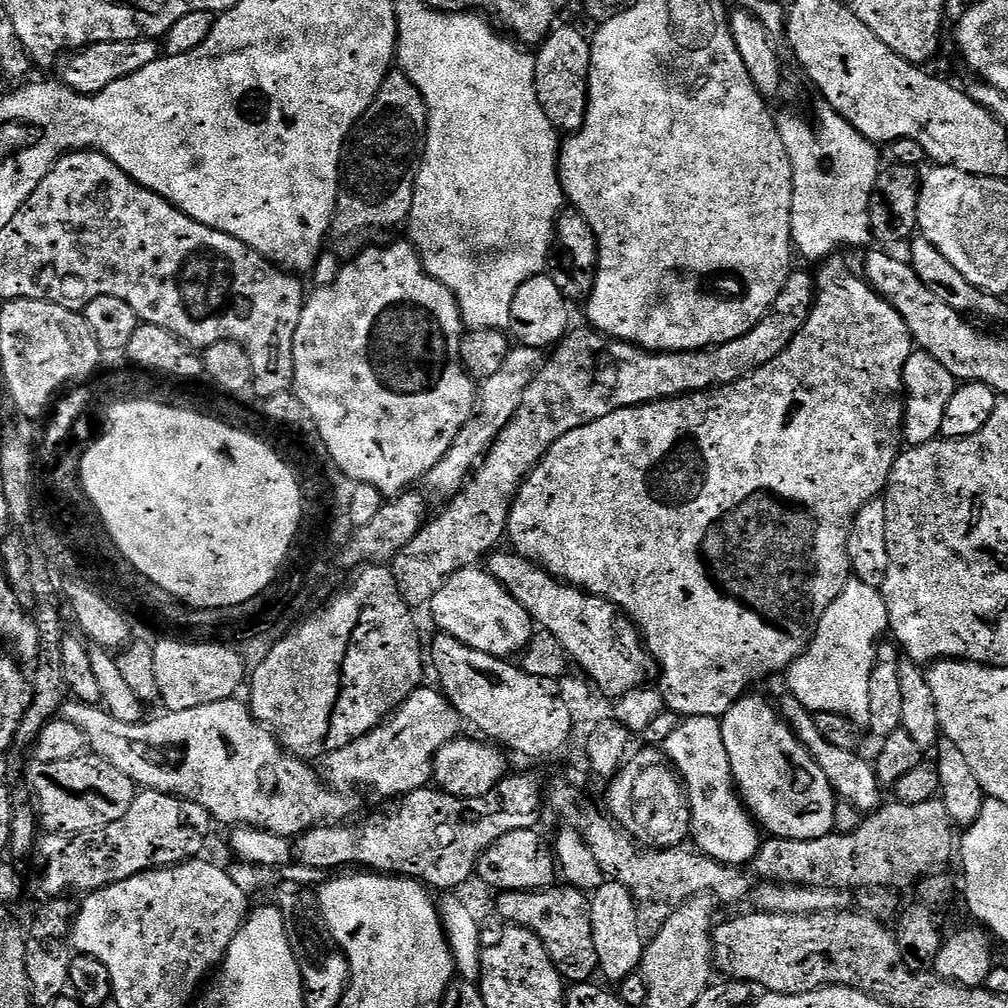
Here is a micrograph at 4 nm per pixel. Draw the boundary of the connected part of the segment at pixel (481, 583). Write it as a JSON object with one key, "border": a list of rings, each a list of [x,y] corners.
{"border":[[[480,566],[448,576],[442,590],[434,594],[430,611],[441,633],[458,638],[458,642],[474,650],[501,658],[523,653],[534,631],[530,614],[526,614],[526,610],[506,594],[504,587]]]}

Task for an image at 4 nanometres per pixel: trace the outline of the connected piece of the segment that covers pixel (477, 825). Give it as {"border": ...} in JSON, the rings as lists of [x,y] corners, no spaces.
{"border":[[[520,772],[517,776],[513,774],[505,775],[502,782],[498,782],[498,786],[494,786],[494,790],[490,790],[490,794],[482,794],[482,798],[466,798],[460,800],[456,796],[451,796],[440,791],[435,786],[427,788],[419,788],[413,792],[407,792],[405,796],[399,797],[395,802],[388,802],[381,812],[372,812],[365,818],[361,824],[352,824],[356,822],[329,822],[319,826],[313,826],[294,840],[294,856],[297,861],[306,866],[314,866],[318,870],[322,870],[325,874],[331,873],[331,868],[340,868],[336,870],[371,870],[377,874],[395,874],[398,876],[406,876],[410,880],[418,880],[421,884],[429,889],[437,890],[436,888],[452,888],[448,890],[460,890],[468,879],[473,879],[476,871],[476,864],[482,858],[482,854],[486,849],[498,842],[498,838],[502,838],[502,834],[510,834],[513,830],[530,830],[539,825],[540,811],[546,808],[546,788],[540,785],[540,780],[536,776],[531,776],[528,772]]]}

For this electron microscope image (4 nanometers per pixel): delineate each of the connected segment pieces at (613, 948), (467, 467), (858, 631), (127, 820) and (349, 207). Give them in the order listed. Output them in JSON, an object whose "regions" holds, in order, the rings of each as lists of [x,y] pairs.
{"regions":[[[[605,879],[602,886],[591,893],[588,909],[590,926],[594,938],[594,954],[598,956],[598,972],[608,980],[619,982],[628,976],[637,975],[644,957],[646,936],[640,933],[640,912],[638,901],[626,886]]],[[[513,347],[506,354],[506,362],[502,362],[500,369],[492,377],[479,381],[476,389],[476,401],[468,421],[462,426],[458,438],[446,450],[442,462],[428,472],[426,485],[438,499],[447,501],[464,487],[470,473],[484,459],[484,453],[492,446],[493,440],[507,426],[510,418],[520,405],[522,394],[526,386],[530,386],[532,379],[540,372],[542,352],[539,348]]],[[[852,578],[844,593],[822,614],[808,648],[786,669],[787,691],[809,712],[829,712],[850,718],[857,726],[870,722],[870,670],[876,645],[889,631],[888,611],[881,589]]],[[[151,790],[137,791],[134,802],[118,822],[110,822],[110,826],[83,832],[77,836],[61,836],[48,834],[39,841],[38,856],[48,860],[44,873],[40,876],[40,888],[48,898],[64,898],[68,892],[76,891],[79,894],[96,892],[107,884],[122,882],[134,878],[138,874],[147,872],[150,868],[171,868],[173,864],[185,864],[187,860],[195,860],[208,844],[208,835],[214,829],[212,815],[198,802],[181,800],[179,796],[171,796],[165,792]]],[[[393,70],[382,82],[374,102],[362,114],[362,118],[352,129],[351,137],[342,157],[342,175],[340,193],[336,199],[336,212],[332,215],[332,231],[330,244],[343,258],[357,256],[365,248],[383,246],[393,239],[388,228],[407,225],[408,215],[414,202],[414,186],[420,162],[424,159],[424,147],[428,141],[428,111],[426,102],[410,82],[410,78],[402,71]]]]}

